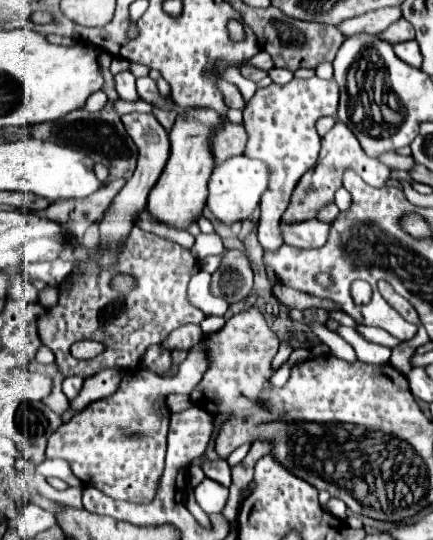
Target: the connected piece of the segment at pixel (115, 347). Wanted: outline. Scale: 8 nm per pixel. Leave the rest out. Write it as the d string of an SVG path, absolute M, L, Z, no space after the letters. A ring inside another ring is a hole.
M134 226L130 242L126 242L126 250L122 250L122 258L116 260L113 270L100 270L94 264L96 252L96 248L87 250L82 246L74 250L75 267L82 274L72 278L72 292L60 295L58 306L48 310L46 318L38 322L40 340L56 354L56 364L64 376L90 378L106 368L138 370L148 346L162 344L172 330L184 324L200 324L206 318L204 312L190 308L186 300L186 286L200 270L198 260L188 248ZM114 274L132 276L136 288L126 294L114 290L110 286ZM78 340L102 342L104 352L86 362L76 360L70 356L70 346Z

